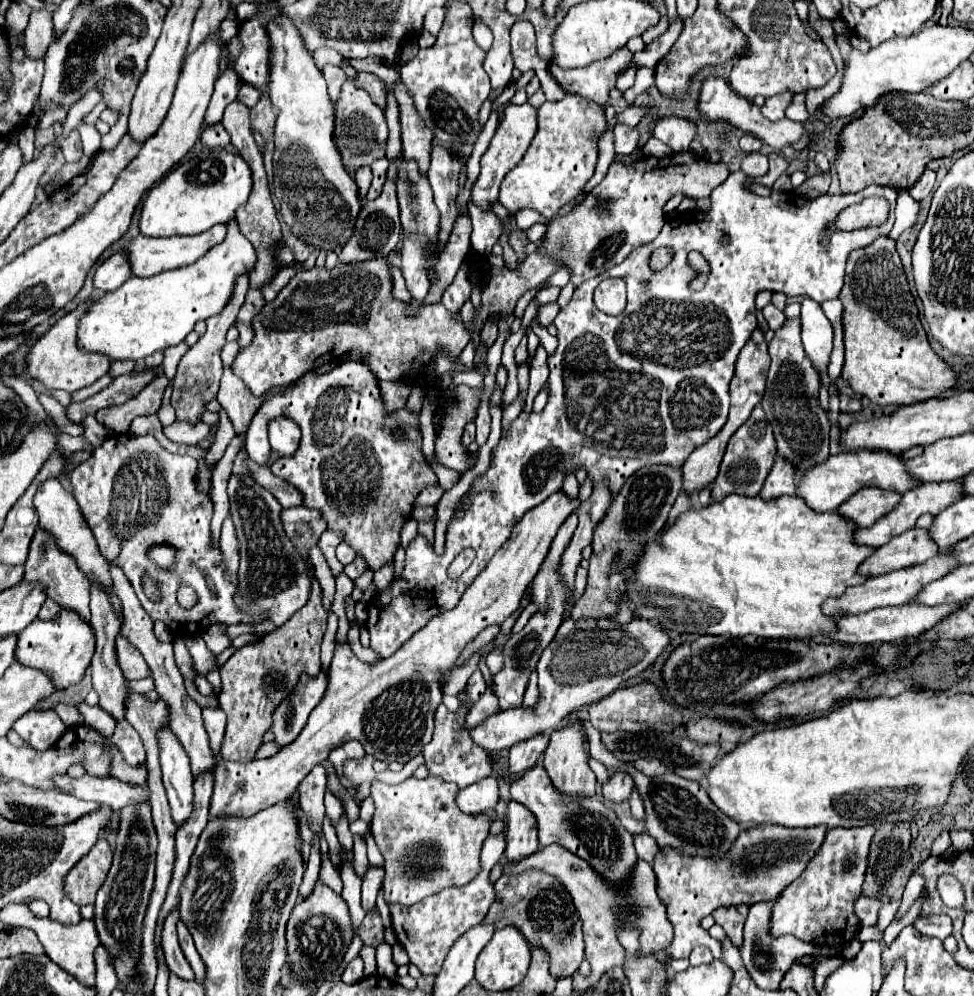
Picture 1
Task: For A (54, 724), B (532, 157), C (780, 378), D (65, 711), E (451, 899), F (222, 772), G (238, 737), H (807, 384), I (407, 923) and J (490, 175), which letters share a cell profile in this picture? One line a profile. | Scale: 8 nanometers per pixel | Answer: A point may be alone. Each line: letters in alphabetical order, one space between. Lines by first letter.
A
B
C H
D
E I
F
G
J

